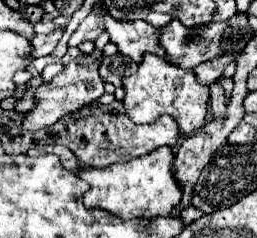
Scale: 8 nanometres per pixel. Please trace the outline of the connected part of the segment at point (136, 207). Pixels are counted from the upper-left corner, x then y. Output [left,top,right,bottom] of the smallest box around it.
[77,146,183,220]

